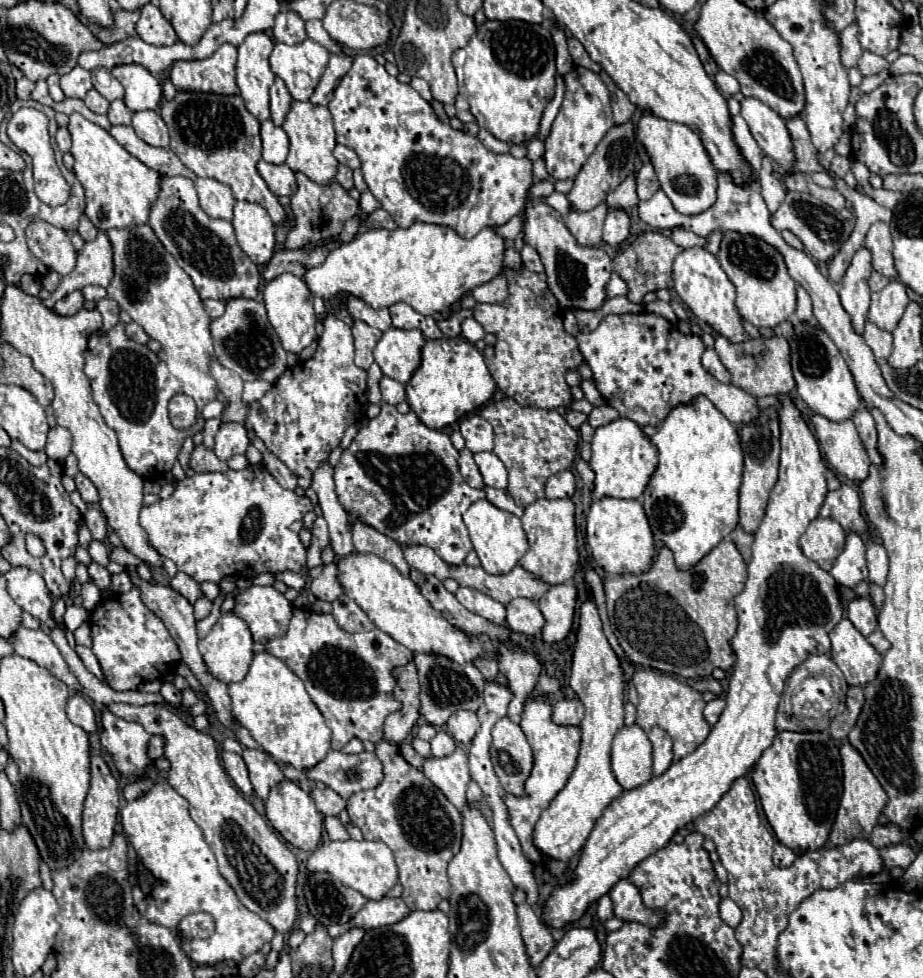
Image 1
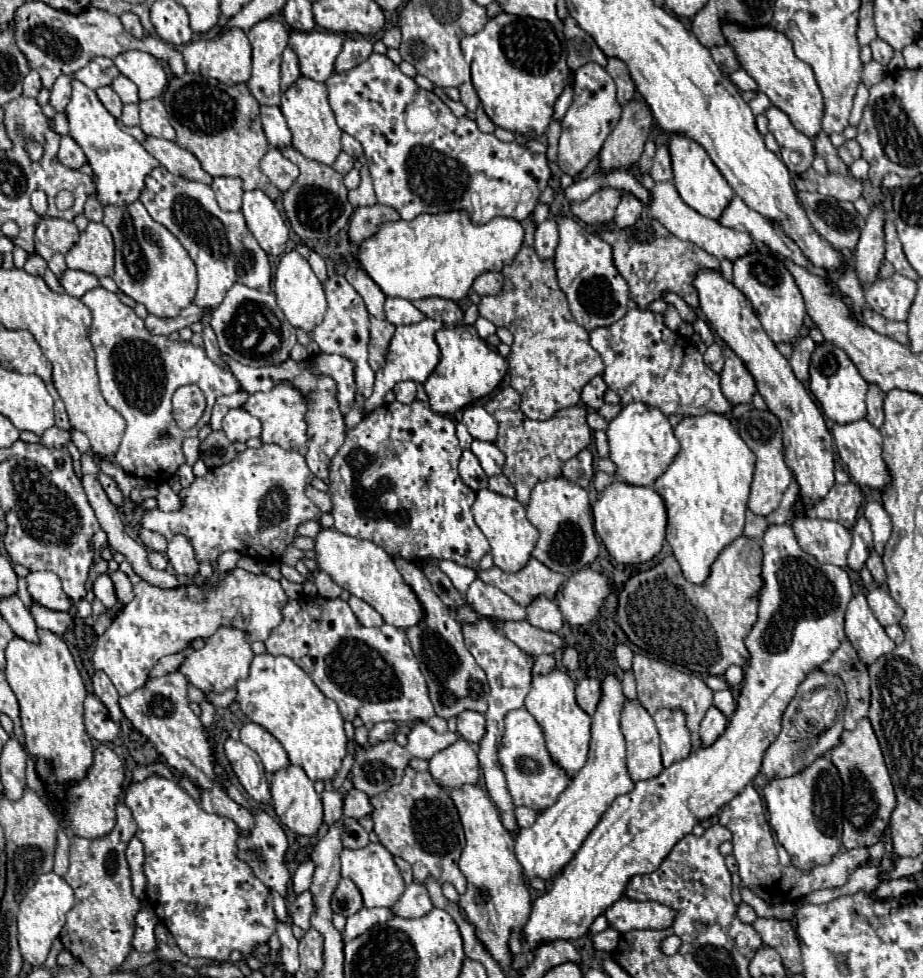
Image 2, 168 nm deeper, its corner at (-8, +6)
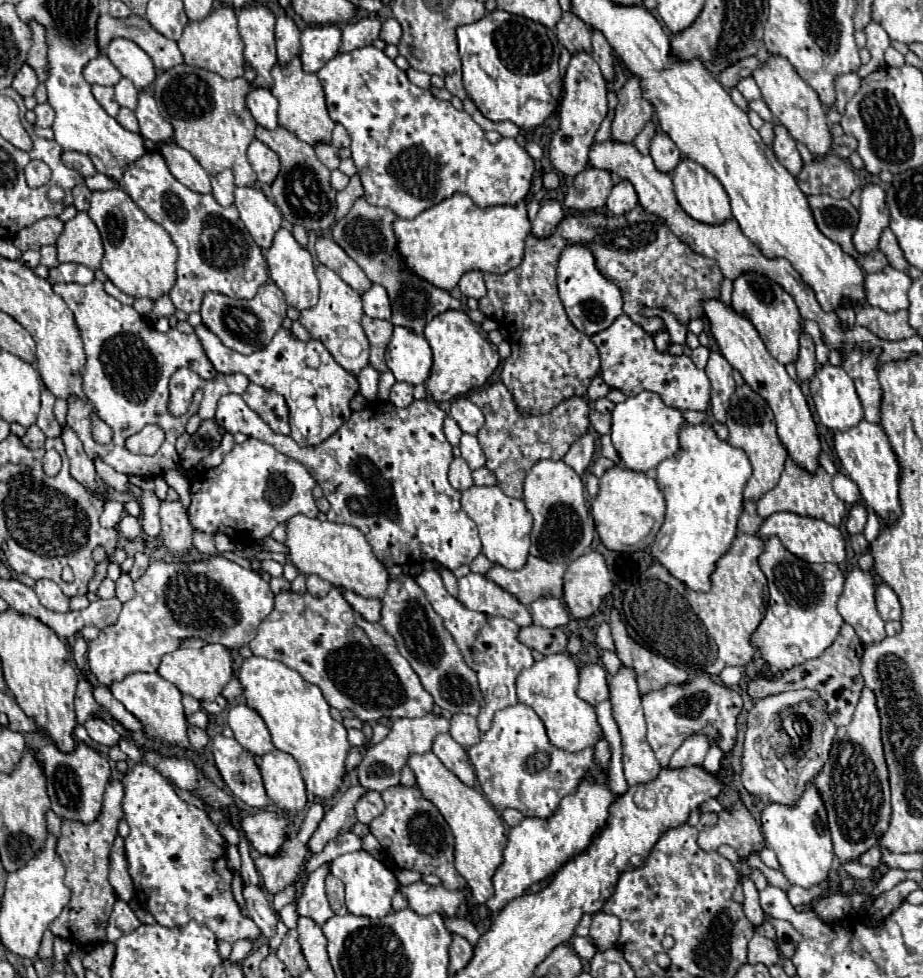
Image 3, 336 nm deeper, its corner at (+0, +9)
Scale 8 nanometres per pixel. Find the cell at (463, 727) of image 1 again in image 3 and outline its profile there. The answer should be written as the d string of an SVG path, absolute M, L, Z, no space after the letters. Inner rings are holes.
M453 714L451 716L451 732L449 734L465 750L469 750L473 744L477 744L481 740L481 732L477 728L477 722L469 714Z

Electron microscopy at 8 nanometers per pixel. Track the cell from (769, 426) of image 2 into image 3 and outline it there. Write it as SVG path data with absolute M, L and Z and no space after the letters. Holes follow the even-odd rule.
M747 384L737 386L735 394L731 396L731 408L727 412L727 428L729 428L729 444L733 448L741 448L753 466L753 476L745 486L745 498L759 500L779 482L779 476L783 472L783 462L789 456L777 436L773 412L769 404L757 392L751 390L751 386Z

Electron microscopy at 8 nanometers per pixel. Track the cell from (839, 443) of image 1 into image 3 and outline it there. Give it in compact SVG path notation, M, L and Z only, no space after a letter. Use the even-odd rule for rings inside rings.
M861 420L857 426L835 434L835 450L845 472L859 486L865 506L871 508L885 526L891 526L901 516L901 502L899 502L901 468L883 426Z

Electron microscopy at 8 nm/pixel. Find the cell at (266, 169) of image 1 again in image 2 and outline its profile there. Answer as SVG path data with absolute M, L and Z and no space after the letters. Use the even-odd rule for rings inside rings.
M279 149L267 151L267 155L261 159L261 171L279 191L287 191L299 175L299 169L289 159L285 159Z

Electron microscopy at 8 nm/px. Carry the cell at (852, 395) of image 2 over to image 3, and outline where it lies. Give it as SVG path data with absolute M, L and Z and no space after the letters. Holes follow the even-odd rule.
M825 364L817 368L811 378L811 396L821 422L833 432L849 430L863 420L855 384L841 366Z

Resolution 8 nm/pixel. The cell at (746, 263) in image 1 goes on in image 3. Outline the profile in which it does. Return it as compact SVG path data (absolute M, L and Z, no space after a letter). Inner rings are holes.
M747 272L745 276L739 276L733 282L733 302L731 302L731 306L739 316L747 318L755 326L755 330L759 332L761 340L765 342L767 350L771 352L771 356L779 364L787 366L787 364L793 364L797 360L801 316L797 312L795 300L783 288L777 288L777 284L773 284L765 276L757 276L755 272Z

